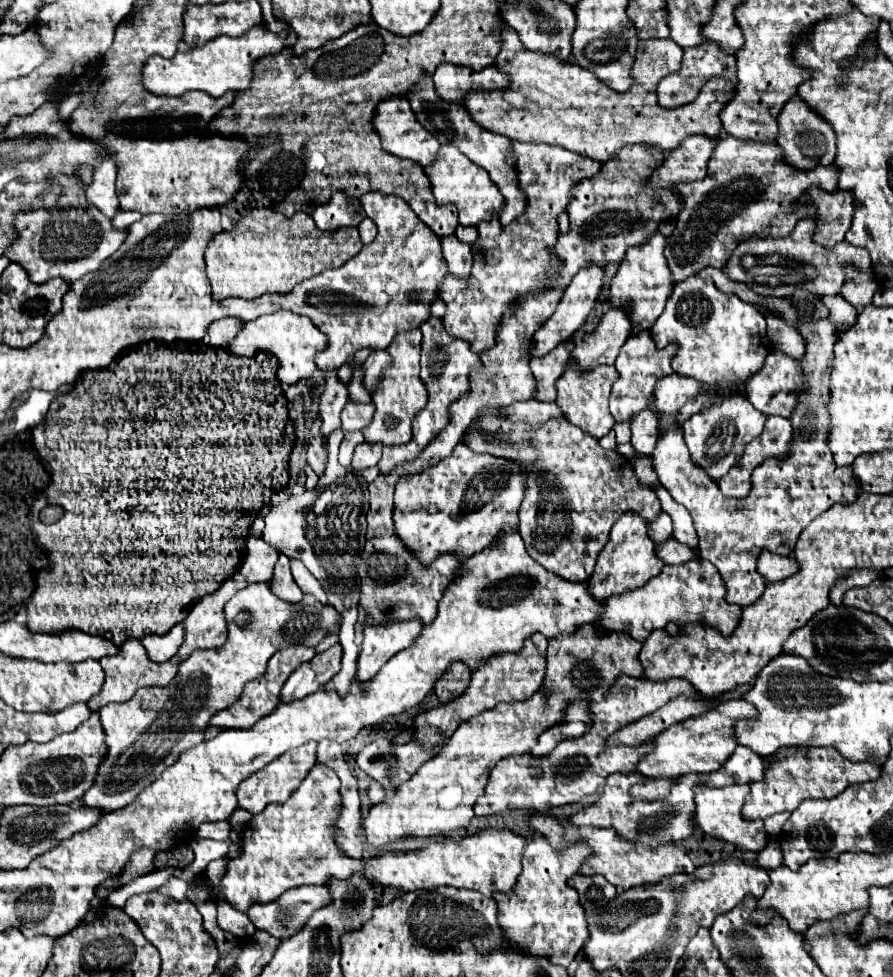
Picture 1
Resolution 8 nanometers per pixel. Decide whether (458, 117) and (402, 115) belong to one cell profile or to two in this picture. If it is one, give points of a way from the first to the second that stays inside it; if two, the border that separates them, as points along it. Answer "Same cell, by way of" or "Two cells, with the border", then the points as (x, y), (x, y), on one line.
Two cells, with the border (406, 97), (409, 100), (413, 113), (416, 115), (417, 121), (442, 146)

